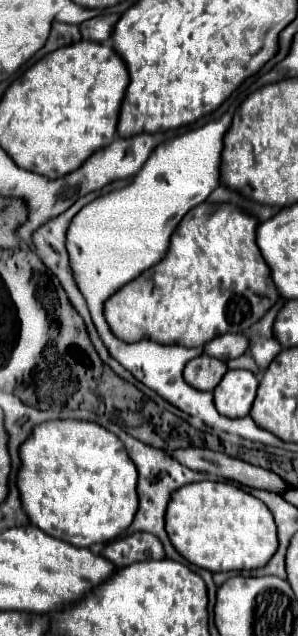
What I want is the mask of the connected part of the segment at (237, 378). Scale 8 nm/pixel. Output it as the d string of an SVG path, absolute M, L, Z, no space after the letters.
M229 370L217 384L215 408L227 418L243 418L249 414L257 394L257 378L249 370Z

